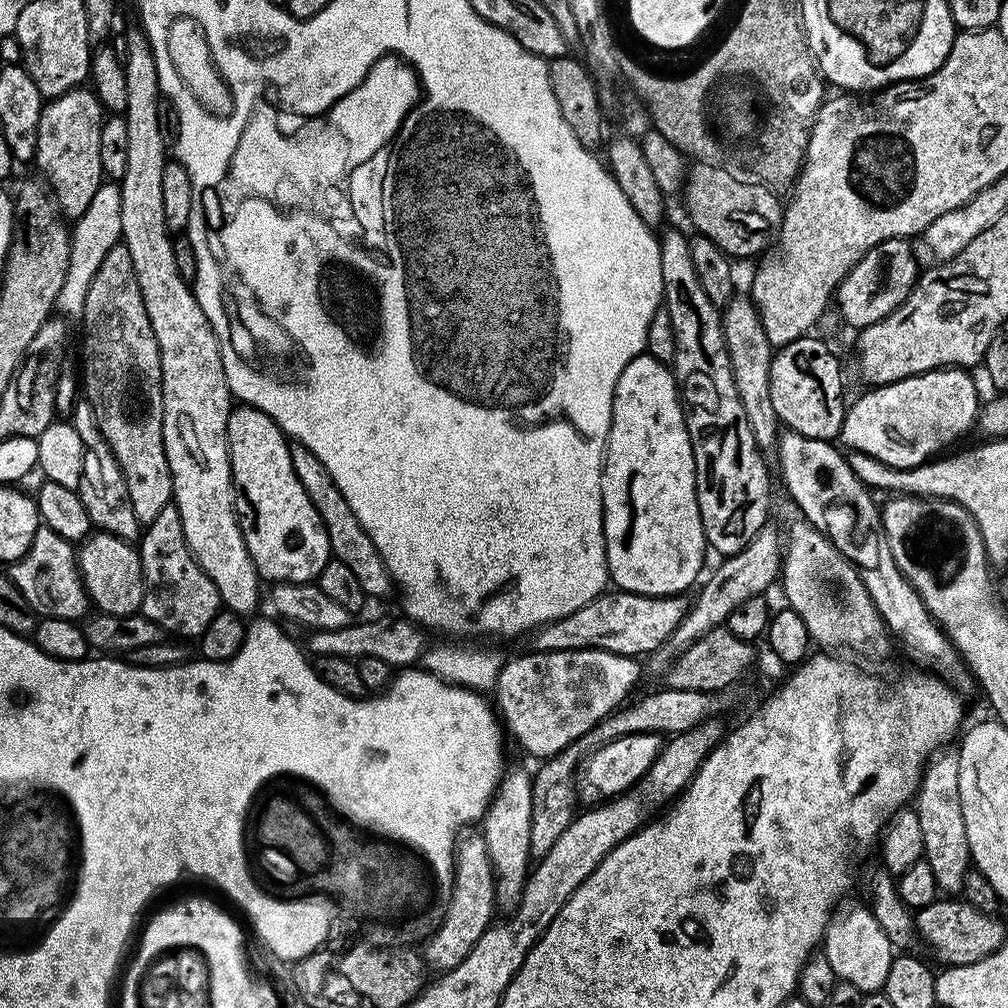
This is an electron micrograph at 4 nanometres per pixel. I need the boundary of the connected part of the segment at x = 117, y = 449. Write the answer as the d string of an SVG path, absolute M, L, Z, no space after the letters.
M123 242L116 244L114 250L110 250L110 254L106 254L102 266L98 266L98 274L94 274L94 282L90 282L90 291L86 294L86 306L84 307L82 323L84 323L84 380L82 376L82 392L90 402L98 426L122 470L124 481L130 490L130 503L134 505L134 514L138 518L138 522L142 526L146 526L150 522L154 522L154 518L158 518L159 512L165 506L173 503L172 475L170 474L170 466L166 462L166 450L162 438L164 403L162 402L162 358L158 350L158 338L154 338L154 326L150 326L150 318L146 318L146 302L142 302L142 290L138 290L138 278L134 278L134 262L130 262L130 250L126 250Z

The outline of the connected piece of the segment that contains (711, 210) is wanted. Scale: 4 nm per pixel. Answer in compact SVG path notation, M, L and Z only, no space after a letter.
M696 162L686 172L682 197L695 231L713 240L729 258L759 257L778 235L782 215L781 197L765 184L743 184L726 169L716 167L720 166L712 162Z

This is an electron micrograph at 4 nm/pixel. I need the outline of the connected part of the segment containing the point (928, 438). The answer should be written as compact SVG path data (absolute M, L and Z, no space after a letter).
M959 366L936 368L910 378L902 378L893 384L869 387L856 401L847 405L839 439L844 440L845 449L861 452L870 458L894 468L914 468L930 461L939 453L939 448L955 442L959 436L967 434L977 423L982 407L982 399L976 393L976 384L969 373Z

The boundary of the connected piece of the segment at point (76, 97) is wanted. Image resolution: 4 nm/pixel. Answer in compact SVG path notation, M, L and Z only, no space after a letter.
M88 86L71 88L66 94L51 97L42 110L42 118L38 118L38 146L34 164L40 167L39 175L46 181L60 215L69 221L75 222L79 216L86 214L94 193L105 179L102 154L98 147L105 119L106 110Z

